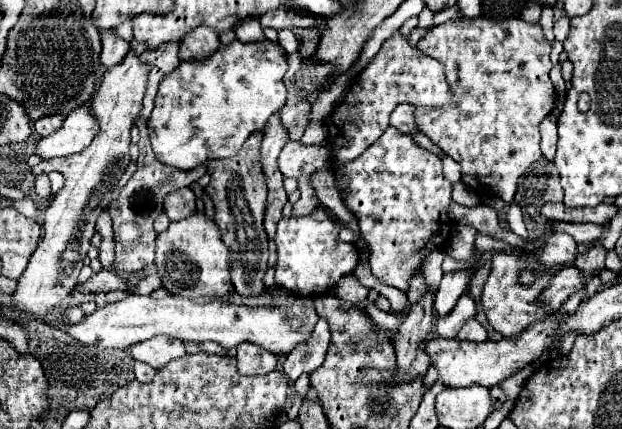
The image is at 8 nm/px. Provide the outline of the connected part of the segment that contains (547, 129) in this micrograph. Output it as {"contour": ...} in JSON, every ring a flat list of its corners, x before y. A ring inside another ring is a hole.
{"contour":[[547,115,547,119,541,121,539,129,541,129,543,157,551,161,555,157,555,147,557,147,557,117,555,115]]}

